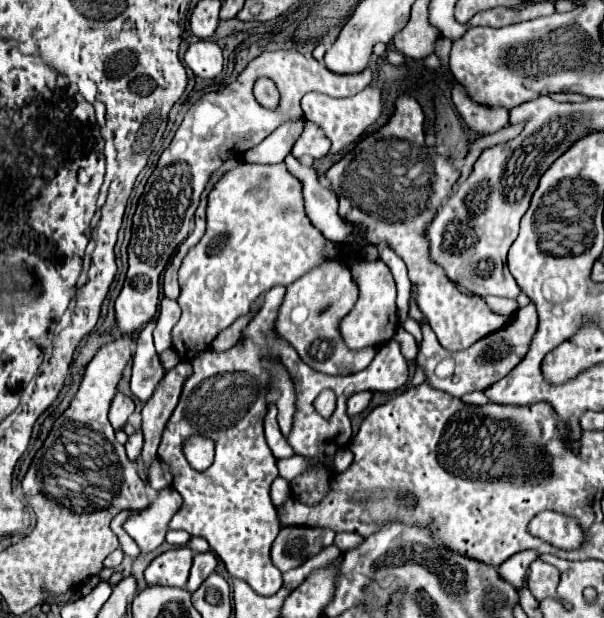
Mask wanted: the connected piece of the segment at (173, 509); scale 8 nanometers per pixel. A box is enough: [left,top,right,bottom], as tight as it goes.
[124,487,182,555]

